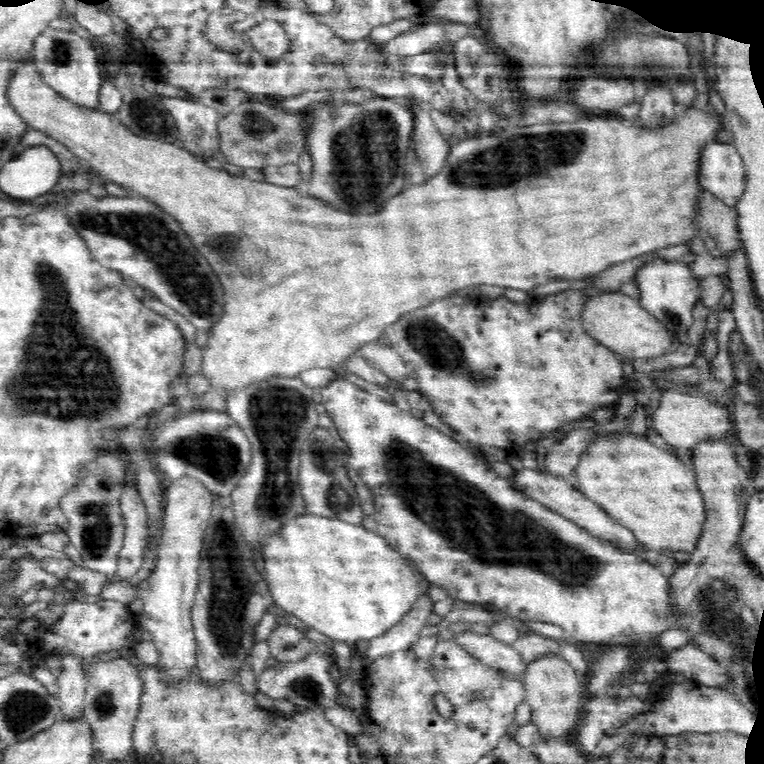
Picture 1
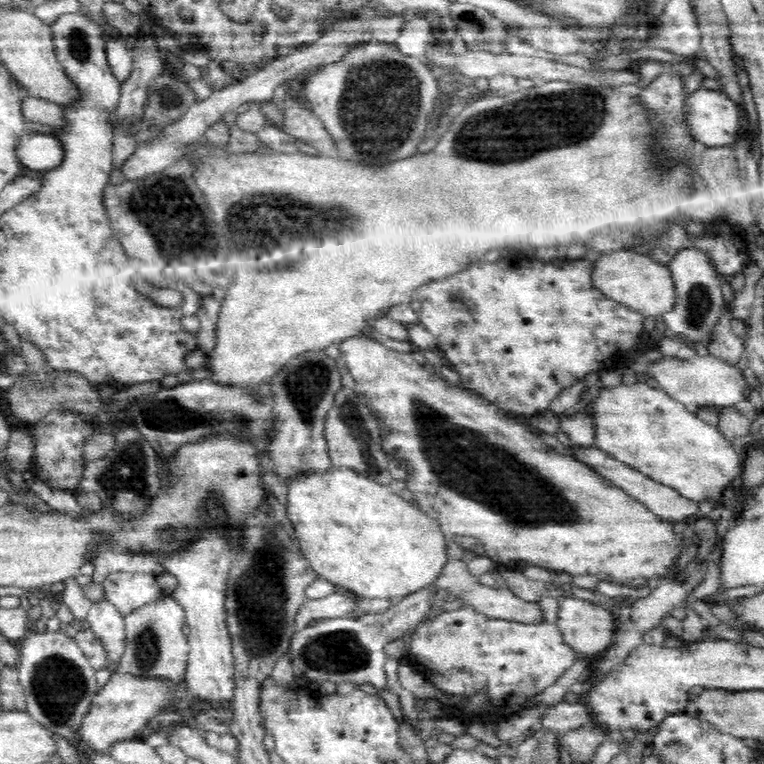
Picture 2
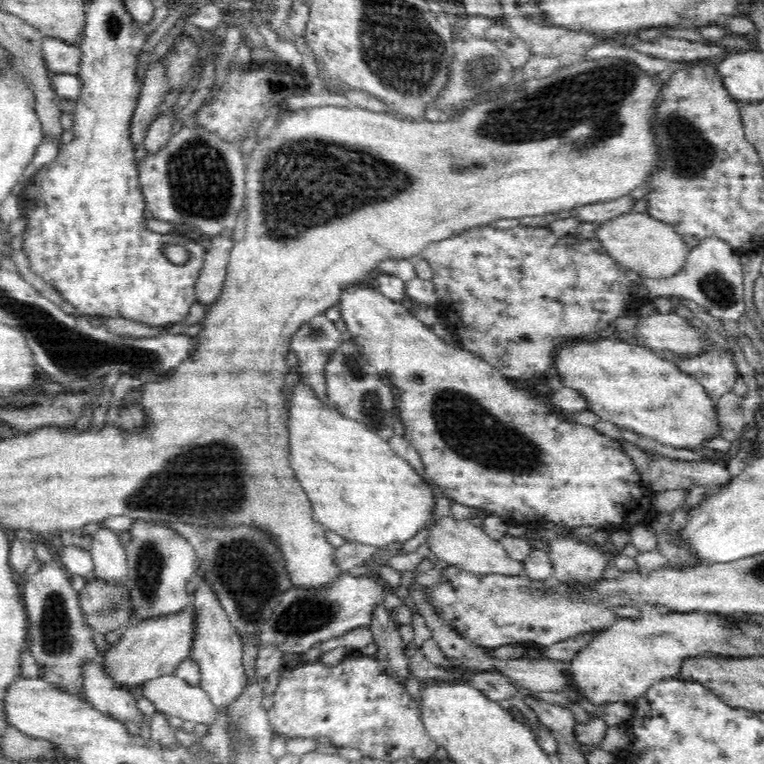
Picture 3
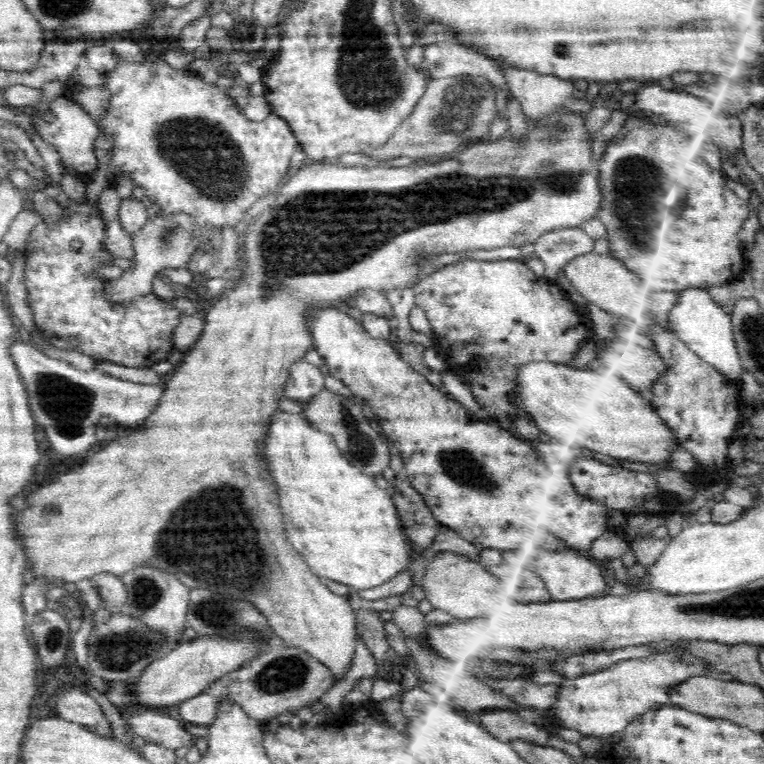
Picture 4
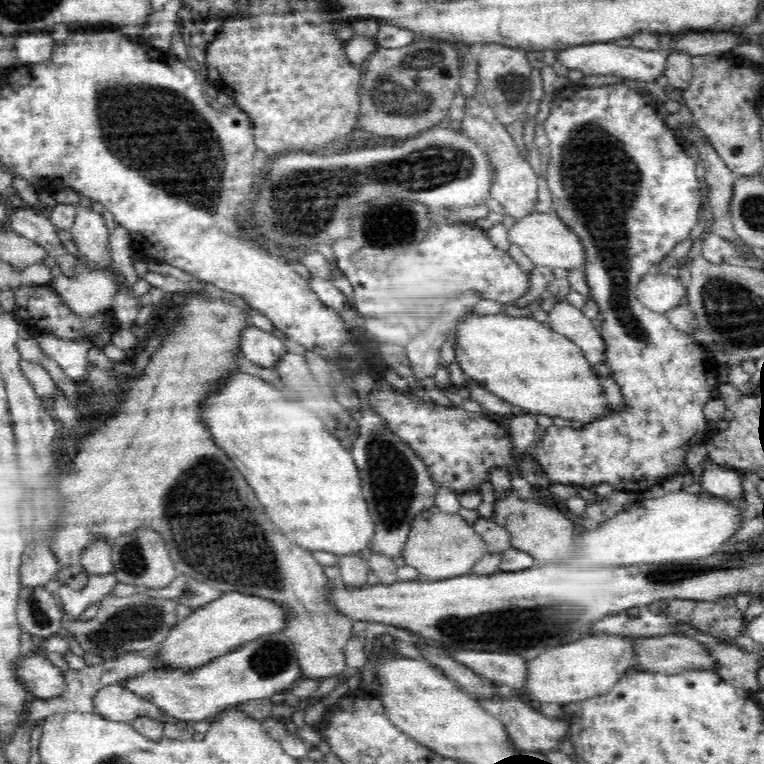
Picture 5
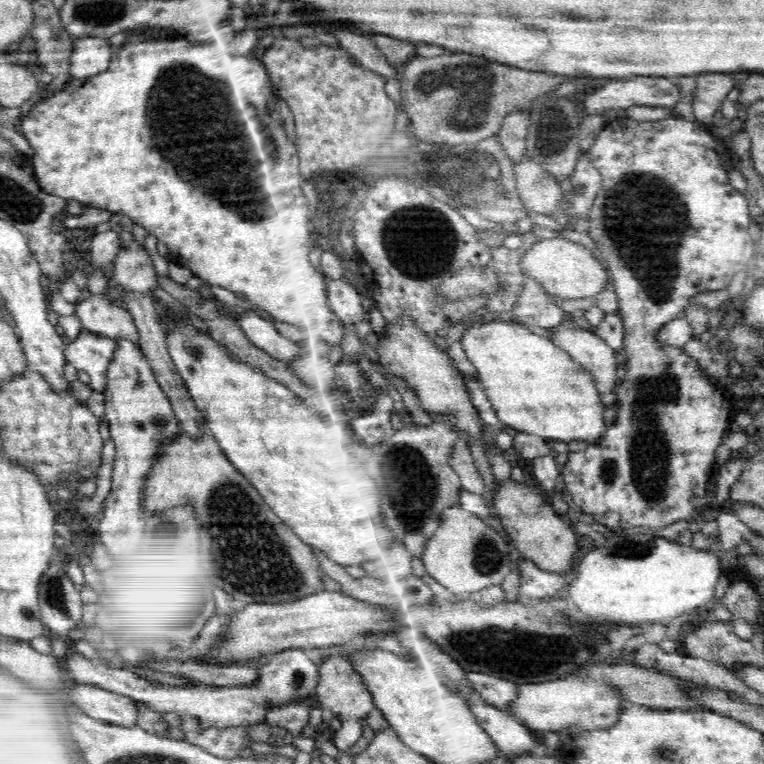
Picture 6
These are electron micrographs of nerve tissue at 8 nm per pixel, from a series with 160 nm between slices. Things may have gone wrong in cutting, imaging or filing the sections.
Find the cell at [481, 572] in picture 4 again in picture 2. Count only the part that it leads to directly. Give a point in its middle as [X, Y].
[495, 603]

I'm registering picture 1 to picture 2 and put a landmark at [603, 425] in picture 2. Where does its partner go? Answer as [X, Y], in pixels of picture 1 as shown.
[574, 465]

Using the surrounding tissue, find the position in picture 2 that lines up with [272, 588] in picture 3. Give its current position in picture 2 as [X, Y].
[274, 633]

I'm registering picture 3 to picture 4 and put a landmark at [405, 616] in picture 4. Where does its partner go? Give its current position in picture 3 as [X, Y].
[408, 566]

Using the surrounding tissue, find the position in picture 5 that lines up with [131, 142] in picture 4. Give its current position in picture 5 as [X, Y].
[86, 132]

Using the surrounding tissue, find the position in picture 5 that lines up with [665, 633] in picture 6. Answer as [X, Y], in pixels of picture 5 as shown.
[646, 594]

